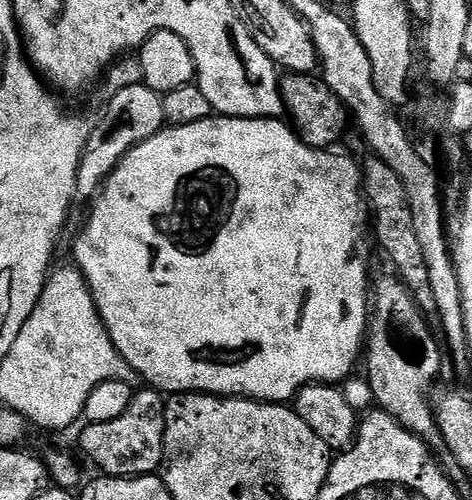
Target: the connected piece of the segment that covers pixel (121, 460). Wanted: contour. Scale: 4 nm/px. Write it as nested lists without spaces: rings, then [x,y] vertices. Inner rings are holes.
[[[143,389],[117,417],[117,421],[87,423],[79,435],[83,451],[107,477],[130,479],[137,475],[153,475],[162,468],[165,449],[165,409],[167,399],[154,389]]]

